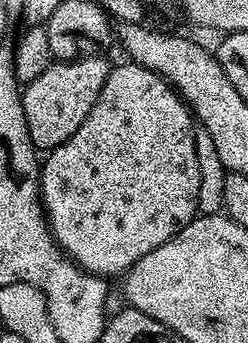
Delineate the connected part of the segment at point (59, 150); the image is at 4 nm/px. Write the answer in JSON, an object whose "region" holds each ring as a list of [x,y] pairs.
{"region":[[[134,63],[127,65],[116,64],[111,74],[105,79],[105,87],[101,87],[101,95],[97,95],[97,103],[93,103],[93,111],[85,115],[85,123],[65,139],[57,148],[50,150],[42,158],[39,170],[39,195],[43,202],[43,211],[47,219],[47,226],[55,237],[55,243],[63,250],[64,254],[75,264],[87,270],[88,273],[98,274],[104,279],[110,279],[114,273],[126,274],[127,270],[141,260],[149,251],[161,247],[173,235],[177,235],[185,226],[194,221],[199,208],[197,207],[197,187],[201,187],[201,171],[197,163],[197,147],[195,146],[196,122],[193,114],[187,107],[187,102],[167,84],[163,78],[158,77],[153,71]]]}

